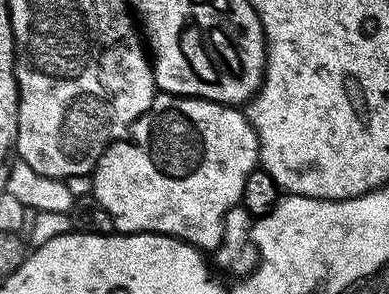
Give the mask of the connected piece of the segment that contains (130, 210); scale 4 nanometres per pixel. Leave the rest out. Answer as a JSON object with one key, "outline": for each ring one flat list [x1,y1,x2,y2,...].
{"outline":[[159,92,156,93,150,108,131,126,129,138,130,140,114,142,99,157,99,162,95,165,89,178,92,188,95,189,92,190,93,196,99,201,101,208,105,208,105,212,109,212,109,216,113,216,116,231,121,234,164,234,170,238,179,238,183,242,188,242,196,250,204,252,218,251,221,244,225,212,229,212,229,208,242,203,245,180,249,180,249,172,253,172,259,166,259,141,255,135,254,125,249,121,248,115,242,109,233,106,222,106,219,102,210,102,204,98,183,98,180,94]]}

